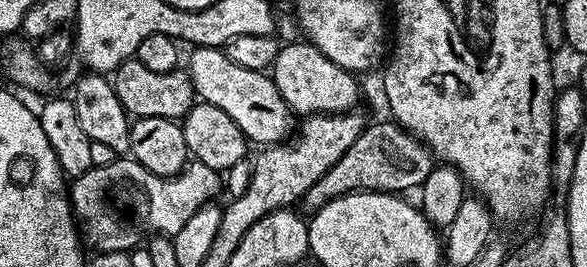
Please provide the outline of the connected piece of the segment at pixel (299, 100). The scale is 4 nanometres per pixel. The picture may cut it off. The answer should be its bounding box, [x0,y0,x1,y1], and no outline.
[270,39,360,114]

